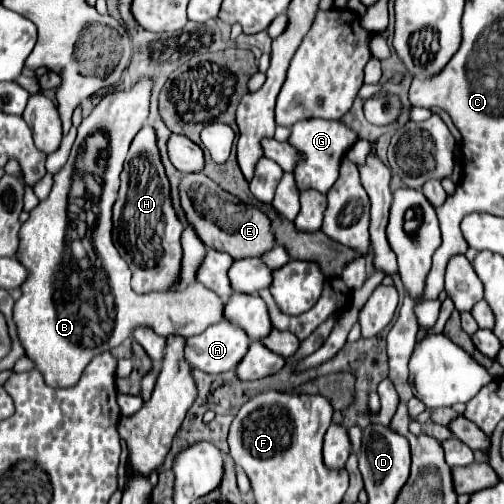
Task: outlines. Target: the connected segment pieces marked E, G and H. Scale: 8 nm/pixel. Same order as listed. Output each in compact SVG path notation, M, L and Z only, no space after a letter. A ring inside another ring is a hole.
M191 173L183 177L181 203L189 217L189 223L195 225L197 235L203 239L205 245L209 245L209 249L225 251L233 259L245 259L245 257L261 257L275 247L269 217L261 209L243 203L231 193L225 193L203 173Z
M305 119L305 121L299 121L291 127L291 137L293 137L293 145L307 157L307 161L297 165L297 169L293 173L295 179L297 179L297 187L301 191L303 189L317 189L321 193L327 193L331 189L331 185L337 181L341 157L349 149L347 137L351 137L351 145L353 145L355 139L357 139L357 133L351 131L349 127L345 127L339 121Z
M147 125L131 142L125 169L121 171L119 197L113 205L113 243L133 273L131 285L137 293L173 287L181 269L181 231L183 221L173 207L171 183L157 149L157 133Z

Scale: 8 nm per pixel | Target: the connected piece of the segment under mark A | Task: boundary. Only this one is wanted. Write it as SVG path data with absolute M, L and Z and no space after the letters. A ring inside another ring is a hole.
M221 321L205 329L201 335L189 337L185 343L185 357L195 369L217 375L235 369L247 349L247 333L229 321Z

